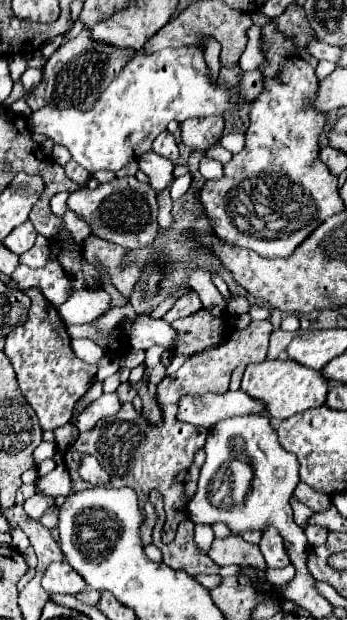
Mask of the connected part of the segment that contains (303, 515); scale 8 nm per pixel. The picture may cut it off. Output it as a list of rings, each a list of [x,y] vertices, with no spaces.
[[[290,500],[290,502],[292,502],[292,510],[294,510],[294,522],[296,522],[300,528],[306,528],[306,526],[308,526],[308,520],[310,520],[316,512],[312,512],[312,508],[308,508],[308,506],[298,504],[296,500]]]

